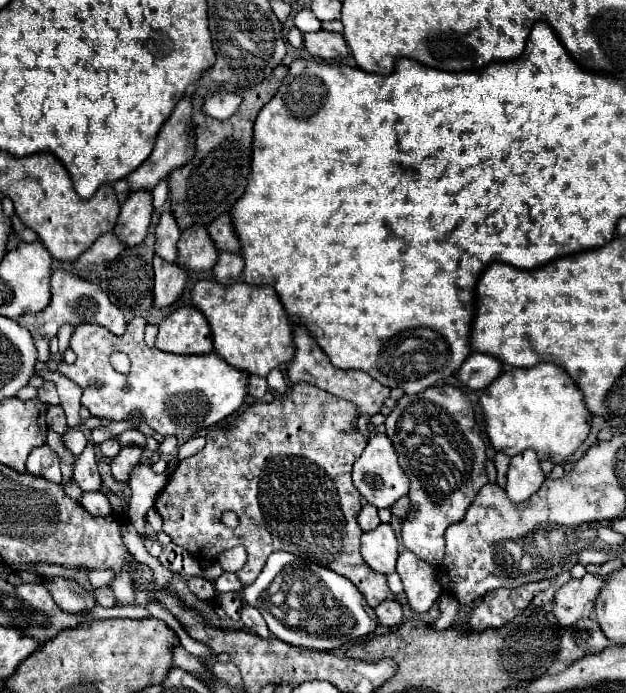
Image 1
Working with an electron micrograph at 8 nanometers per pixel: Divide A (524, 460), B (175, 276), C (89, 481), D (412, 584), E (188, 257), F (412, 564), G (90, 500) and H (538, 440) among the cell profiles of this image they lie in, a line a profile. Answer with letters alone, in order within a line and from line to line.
A
B
C
D F
E
G
H

